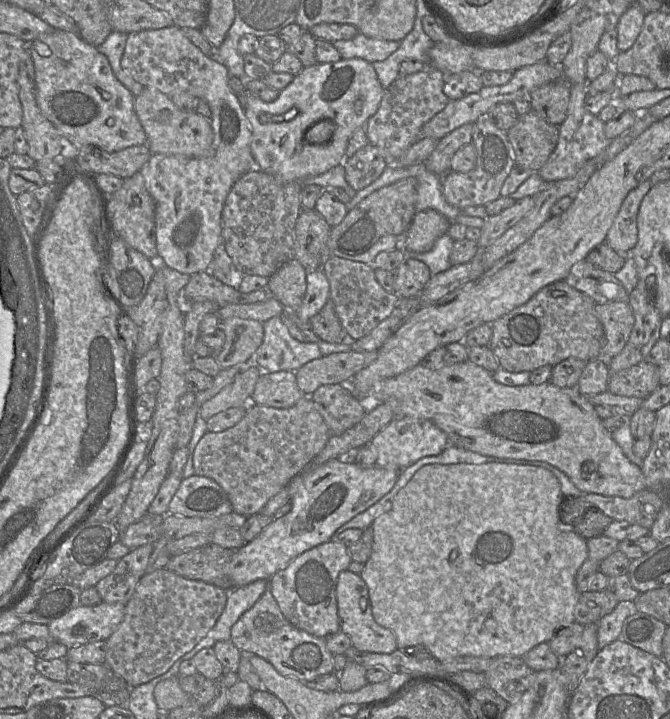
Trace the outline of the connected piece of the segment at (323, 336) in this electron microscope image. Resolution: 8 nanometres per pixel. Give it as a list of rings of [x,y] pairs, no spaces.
[[[328,300],[322,309],[309,320],[313,331],[322,341],[351,344],[353,339],[342,326],[332,300]]]

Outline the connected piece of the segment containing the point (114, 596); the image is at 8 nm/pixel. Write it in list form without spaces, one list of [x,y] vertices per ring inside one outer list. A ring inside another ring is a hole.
[[[153,543],[131,549],[121,558],[111,574],[95,586],[105,603],[123,603],[132,597],[141,577],[146,574]]]

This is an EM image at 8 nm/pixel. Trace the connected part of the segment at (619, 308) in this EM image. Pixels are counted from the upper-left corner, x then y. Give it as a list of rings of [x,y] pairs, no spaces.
[[[628,301],[596,304],[596,313],[605,332],[602,358],[609,360],[621,353],[631,335],[635,318]]]

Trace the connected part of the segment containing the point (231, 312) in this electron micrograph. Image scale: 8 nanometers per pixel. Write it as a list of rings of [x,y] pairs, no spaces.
[[[273,297],[265,302],[252,304],[227,304],[217,307],[215,313],[221,321],[231,317],[240,317],[245,319],[254,319],[259,322],[280,316],[284,310],[284,306],[280,301]]]

